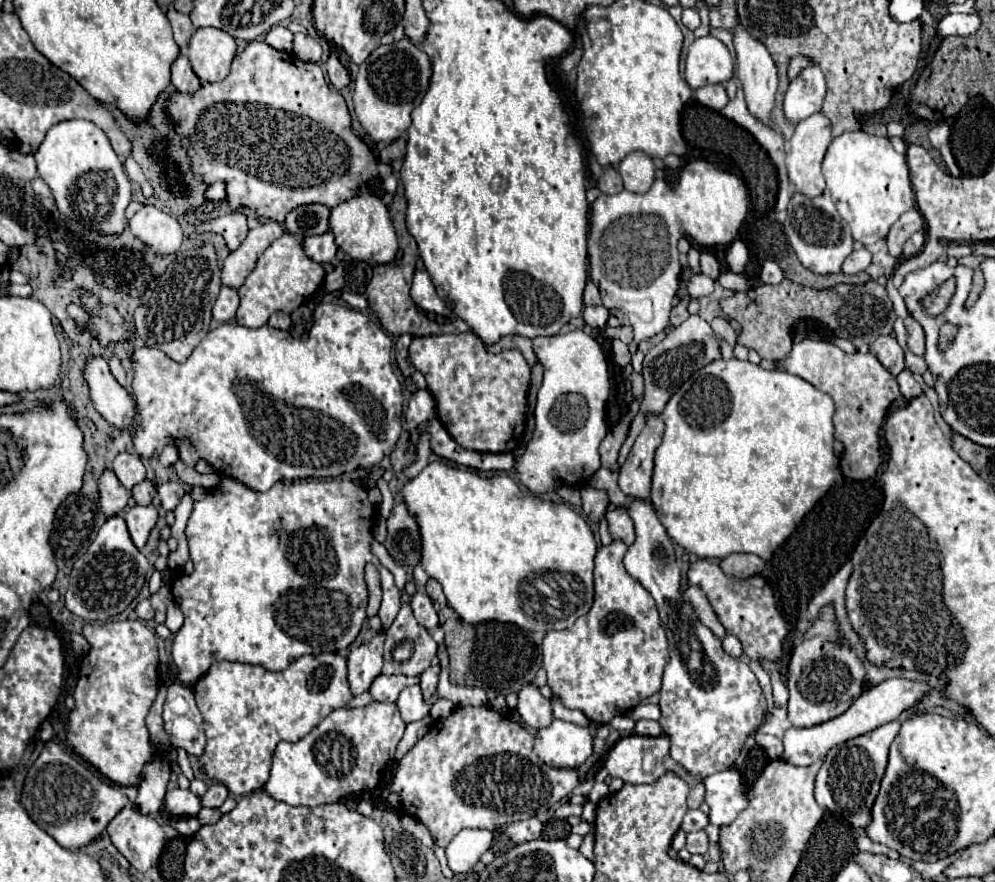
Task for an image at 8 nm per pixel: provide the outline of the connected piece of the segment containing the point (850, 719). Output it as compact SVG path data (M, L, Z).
M889 678L889 680L883 680L877 686L869 686L869 688L865 688L865 692L857 700L853 700L849 710L843 712L841 716L837 716L833 720L827 720L827 722L821 722L821 724L811 726L811 728L795 728L795 726L789 728L783 736L785 750L783 750L781 758L785 762L793 764L793 766L811 766L813 762L825 758L825 754L833 746L837 746L841 742L847 742L855 736L867 734L867 732L899 718L901 712L909 710L911 706L921 702L929 694L929 690L931 690L929 682L907 680L907 678Z

